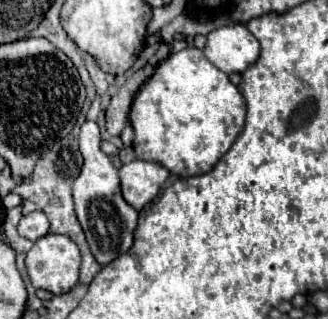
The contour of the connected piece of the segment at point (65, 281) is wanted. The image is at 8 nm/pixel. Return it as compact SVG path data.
M48 233L42 239L34 243L34 247L26 255L26 269L30 275L30 281L36 289L46 289L54 295L68 293L76 283L80 275L80 249L78 245L66 237L66 235L56 235Z

